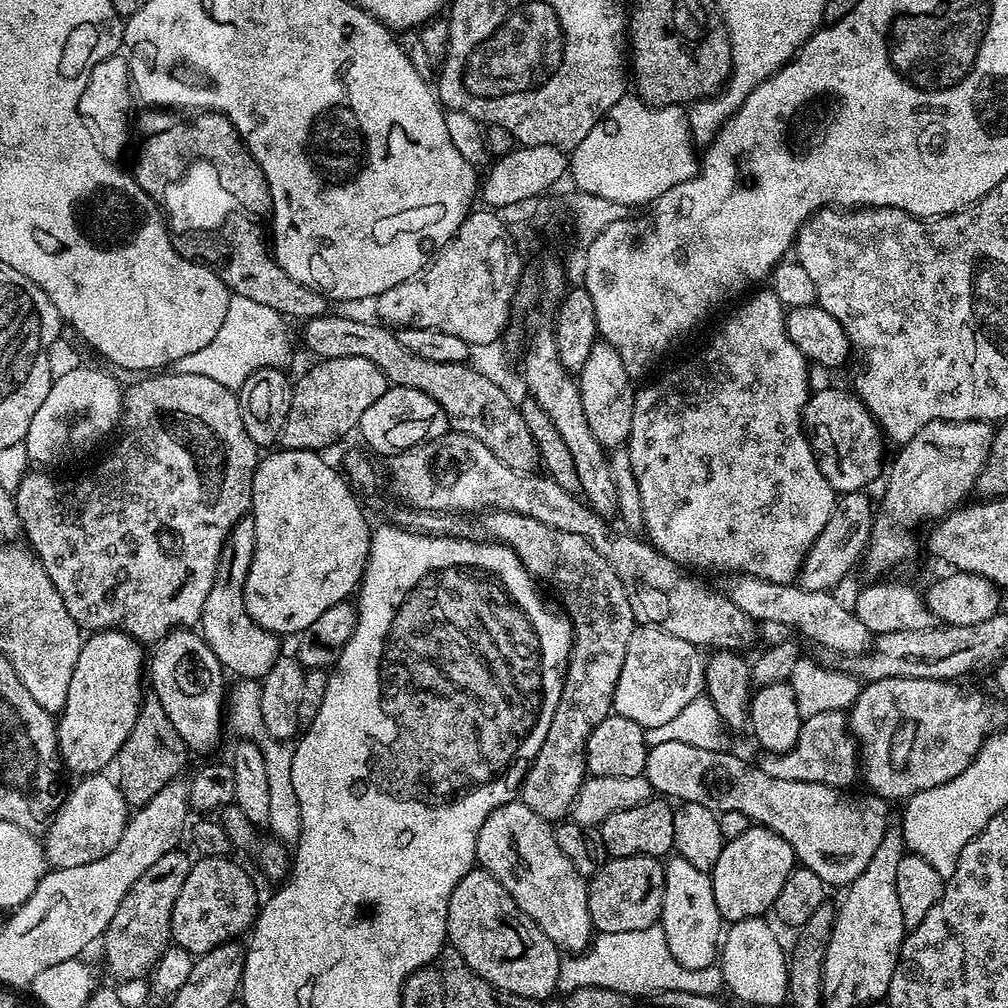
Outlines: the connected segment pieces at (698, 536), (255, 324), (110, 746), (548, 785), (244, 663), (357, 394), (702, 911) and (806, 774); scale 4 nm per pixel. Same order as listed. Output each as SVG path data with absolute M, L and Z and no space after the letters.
M771 290L760 291L753 291L747 299L740 302L745 304L735 305L737 308L721 322L720 329L709 338L708 345L701 350L696 364L690 365L689 368L676 368L673 372L666 373L657 384L648 384L644 389L641 387L637 391L634 418L626 449L641 495L640 520L648 531L647 539L662 555L681 566L693 564L696 568L713 568L716 572L757 576L770 582L790 584L799 577L800 568L814 538L822 534L822 526L826 526L826 521L830 519L838 493L830 486L830 482L826 482L804 426L804 408L808 405L810 395L810 361L802 354L802 350L798 350L798 346L794 346L794 342L790 342L790 334L786 330L784 303Z
M229 295L226 306L226 318L222 318L222 327L218 334L202 346L202 350L194 350L194 354L186 354L186 358L178 358L175 371L182 374L202 374L202 378L214 378L214 382L222 382L222 386L239 390L254 374L254 370L263 368L287 369L292 360L292 340L288 337L289 321L281 316L278 310L270 310L270 306L262 306L262 302L253 302L250 298Z
M96 630L80 645L78 662L74 662L74 674L70 674L70 690L66 690L66 702L56 720L56 741L60 747L60 758L65 769L76 774L100 774L109 763L115 761L134 722L142 703L140 679L146 676L146 652L139 640L125 632L115 630Z
M489 511L484 518L484 528L492 535L489 537L511 547L535 579L544 580L556 590L572 623L572 653L558 710L554 710L550 730L546 730L546 738L532 759L518 793L534 814L549 822L560 822L571 813L574 798L586 779L586 742L594 726L613 713L614 690L618 686L618 674L622 674L622 662L636 619L622 582L588 539L548 528L537 519L513 512Z
M229 542L224 545L214 578L214 586L210 586L210 594L206 594L206 606L200 615L198 628L205 642L210 646L210 650L214 650L221 668L231 675L233 672L233 677L236 678L260 678L263 677L267 668L274 666L276 657L281 655L281 641L276 633L259 628L250 618L250 614L246 614L244 589L238 586L238 572L236 576L234 544Z
M330 358L317 359L316 365L309 372L295 377L290 398L290 414L286 414L286 422L280 431L278 441L280 448L290 450L325 450L335 442L339 436L359 425L362 414L382 394L386 394L389 382L386 374L370 362L370 358Z
M669 859L664 864L664 901L658 923L666 934L670 954L674 954L679 964L687 968L716 964L722 943L722 921L714 902L711 875L690 866L685 860Z
M843 711L823 712L805 719L798 742L789 752L764 752L758 766L770 778L784 778L786 782L814 782L831 788L847 789L858 780L858 745L848 727Z

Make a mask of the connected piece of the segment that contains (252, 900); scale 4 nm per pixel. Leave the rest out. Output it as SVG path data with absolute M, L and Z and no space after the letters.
M202 856L193 863L177 900L173 902L171 939L176 946L191 952L193 957L201 956L203 952L214 950L214 946L243 937L243 932L245 935L255 924L257 911L256 884L248 877L247 870L228 856Z

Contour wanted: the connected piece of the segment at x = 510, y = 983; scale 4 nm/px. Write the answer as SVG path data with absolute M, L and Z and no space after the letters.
M476 866L466 873L462 882L454 886L454 894L450 894L448 903L448 940L451 947L466 958L466 962L486 982L504 992L513 992L527 1000L547 1001L551 992L557 991L556 983L560 973L562 953L550 938L546 938L544 931L529 918L526 913L516 905L514 898L498 883L489 872Z

